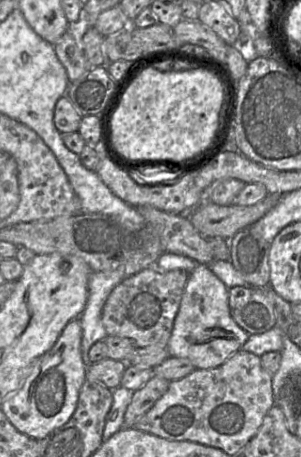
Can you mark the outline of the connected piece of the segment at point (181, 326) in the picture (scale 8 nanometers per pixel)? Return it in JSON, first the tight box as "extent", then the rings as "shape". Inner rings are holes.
{"extent":[166,264,250,369],"shape":[[[197,264],[189,273],[166,347],[171,357],[189,359],[195,369],[212,369],[220,366],[232,354],[242,349],[242,345],[247,341],[250,334],[240,328],[230,314],[228,289],[207,265]]]}

